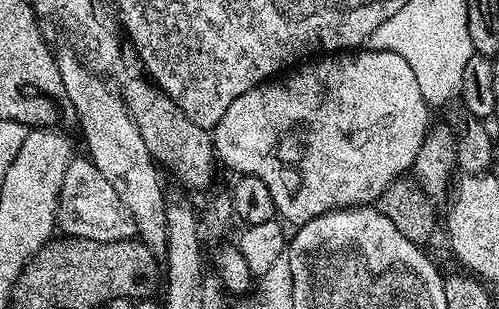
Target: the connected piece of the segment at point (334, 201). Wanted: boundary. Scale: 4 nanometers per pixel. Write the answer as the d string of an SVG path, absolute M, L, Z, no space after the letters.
M361 48L356 52L341 52L336 56L321 56L316 60L306 61L270 81L243 92L243 96L231 100L231 108L223 112L223 120L219 120L219 124L211 131L213 152L216 161L220 165L222 162L227 169L234 170L232 172L234 175L246 174L263 180L263 184L267 184L267 188L271 191L271 200L275 200L278 215L286 223L293 222L294 227L299 227L305 222L315 220L315 216L323 216L332 210L348 210L351 206L367 206L376 203L381 193L392 182L396 182L398 177L406 172L412 171L413 162L419 156L419 148L425 143L431 130L429 113L431 113L431 107L423 100L423 92L419 92L419 80L415 80L415 72L411 64L403 60L403 56L390 50Z

